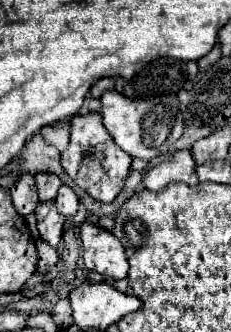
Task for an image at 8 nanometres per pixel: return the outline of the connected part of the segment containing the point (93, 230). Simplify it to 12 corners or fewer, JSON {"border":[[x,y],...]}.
{"border":[[95,224],[79,226],[87,270],[109,280],[127,276],[121,242]]}

